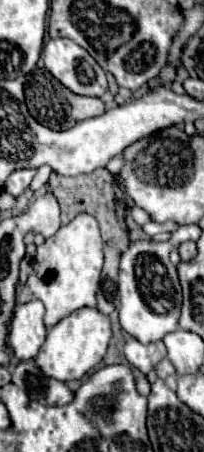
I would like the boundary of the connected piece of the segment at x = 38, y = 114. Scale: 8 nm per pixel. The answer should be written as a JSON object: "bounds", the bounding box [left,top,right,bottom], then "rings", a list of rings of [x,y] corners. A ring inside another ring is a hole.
{"bounds":[25,68,105,130],"rings":[[[35,68],[27,76],[27,82],[25,82],[25,102],[27,102],[27,108],[29,108],[31,116],[39,124],[43,124],[43,126],[47,126],[51,130],[67,130],[67,128],[75,126],[83,118],[99,116],[99,114],[105,112],[105,106],[103,106],[103,102],[99,98],[87,98],[87,96],[73,94],[59,80],[55,80],[53,74],[49,74],[45,68]],[[91,110],[93,110],[93,114],[91,114]]]}

